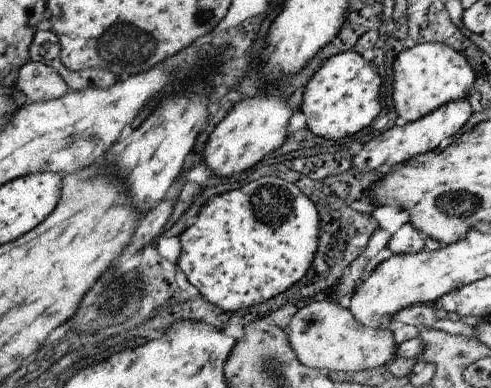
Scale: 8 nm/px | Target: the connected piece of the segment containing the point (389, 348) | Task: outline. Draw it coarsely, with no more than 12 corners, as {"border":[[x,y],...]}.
{"border":[[328,296],[284,332],[302,366],[386,368],[394,332],[362,326]]}

